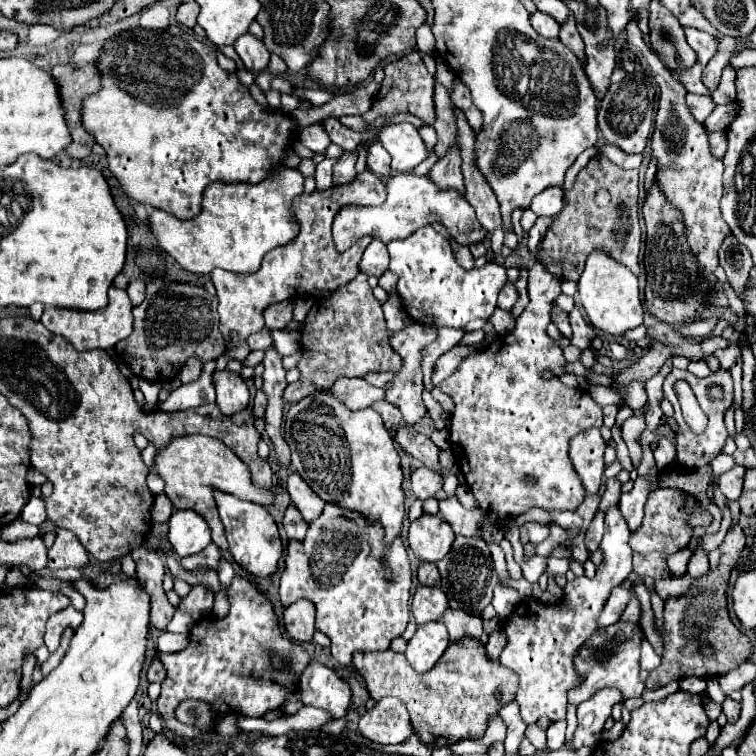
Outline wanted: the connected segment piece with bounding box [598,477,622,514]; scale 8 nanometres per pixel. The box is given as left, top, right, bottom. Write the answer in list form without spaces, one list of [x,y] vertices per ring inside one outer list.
[[[616,477],[608,479],[606,491],[599,504],[598,510],[603,511],[603,513],[606,514],[609,507],[619,501],[621,495],[621,486],[622,484],[618,481]]]

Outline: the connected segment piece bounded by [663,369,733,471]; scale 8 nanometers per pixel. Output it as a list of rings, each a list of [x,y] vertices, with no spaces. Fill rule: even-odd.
[[[671,369],[671,373],[665,377],[665,383],[663,383],[663,395],[665,395],[665,397],[671,401],[671,405],[675,407],[675,419],[677,419],[677,425],[679,425],[679,431],[675,433],[675,445],[677,445],[675,469],[681,469],[681,471],[695,471],[695,469],[699,469],[701,465],[709,465],[709,463],[721,453],[721,449],[725,447],[725,441],[727,441],[727,437],[729,437],[727,427],[725,427],[725,421],[723,421],[723,415],[725,415],[725,411],[733,405],[733,379],[731,379],[731,373],[719,369],[719,371],[711,373],[711,375],[705,377],[705,379],[699,379],[699,377],[695,377],[693,373],[689,373],[689,371]],[[677,379],[685,379],[685,381],[691,383],[693,393],[695,393],[695,397],[697,397],[701,409],[703,409],[705,415],[709,417],[707,431],[701,433],[701,435],[695,435],[695,433],[685,425],[685,421],[683,421],[683,415],[681,415],[681,407],[679,407],[677,395],[675,395],[675,391],[673,391],[673,383],[675,383]],[[709,385],[721,385],[721,387],[725,389],[725,397],[723,397],[721,403],[711,403],[711,401],[709,401],[709,395],[705,393],[705,387],[709,387]]]

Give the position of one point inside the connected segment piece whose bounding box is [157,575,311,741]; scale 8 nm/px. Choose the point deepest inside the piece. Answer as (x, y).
(228, 663)

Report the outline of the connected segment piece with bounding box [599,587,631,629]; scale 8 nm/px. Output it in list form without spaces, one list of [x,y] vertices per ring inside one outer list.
[[[615,587],[615,591],[611,591],[607,603],[603,605],[603,611],[599,613],[599,627],[609,627],[611,623],[619,621],[625,605],[629,603],[631,599],[631,591],[629,589],[623,589],[623,587]]]

